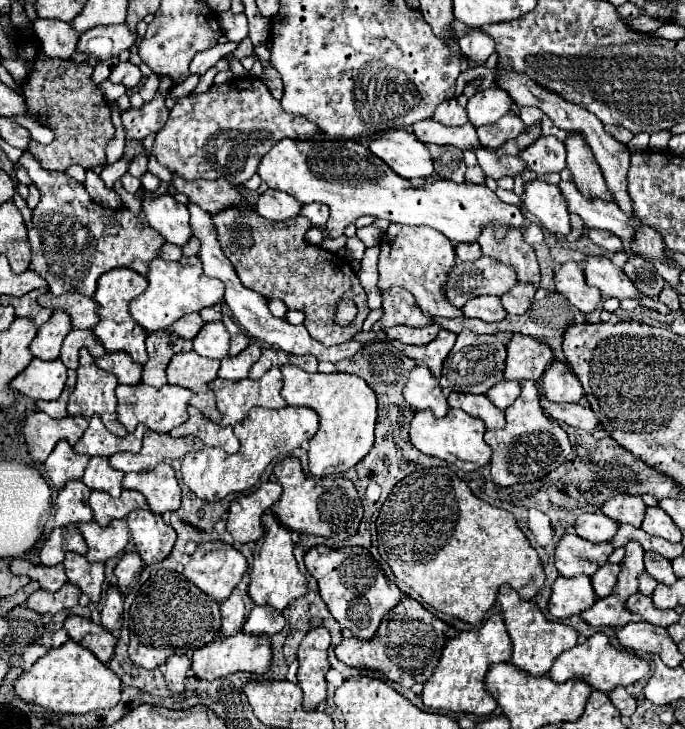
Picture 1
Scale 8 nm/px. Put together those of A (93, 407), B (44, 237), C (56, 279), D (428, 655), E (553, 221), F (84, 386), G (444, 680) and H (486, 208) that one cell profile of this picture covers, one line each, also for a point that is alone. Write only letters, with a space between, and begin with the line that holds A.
A F
B C
D
E
G
H

